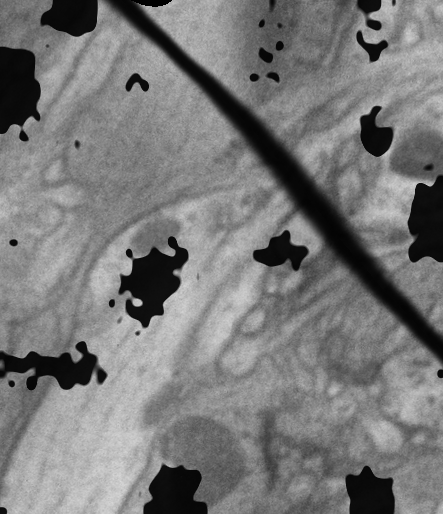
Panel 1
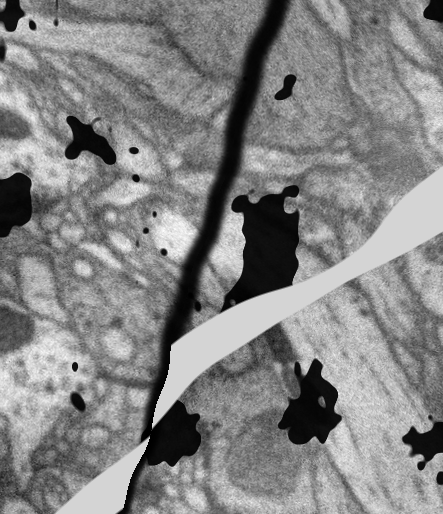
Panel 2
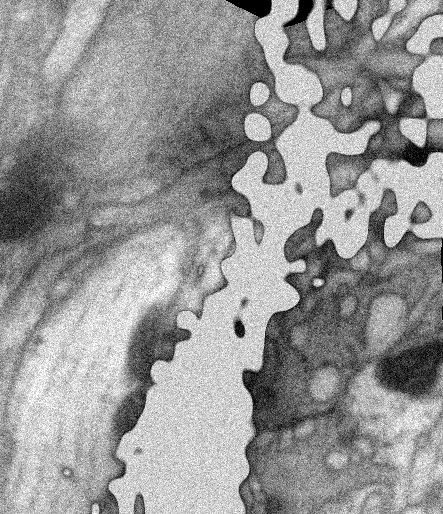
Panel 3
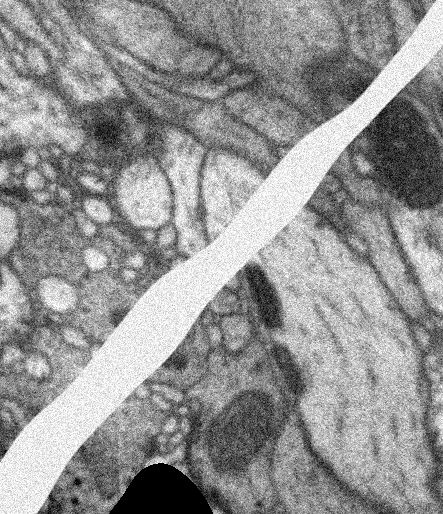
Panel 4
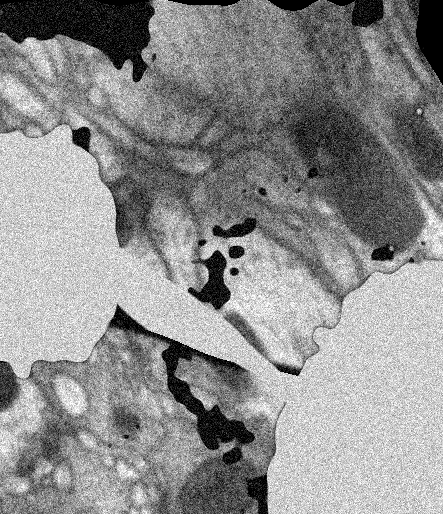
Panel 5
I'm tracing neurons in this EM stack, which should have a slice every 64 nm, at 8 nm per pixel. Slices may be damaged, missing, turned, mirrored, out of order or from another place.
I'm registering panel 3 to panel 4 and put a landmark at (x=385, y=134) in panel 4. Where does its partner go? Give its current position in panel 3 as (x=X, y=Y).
(x=52, y=170)

